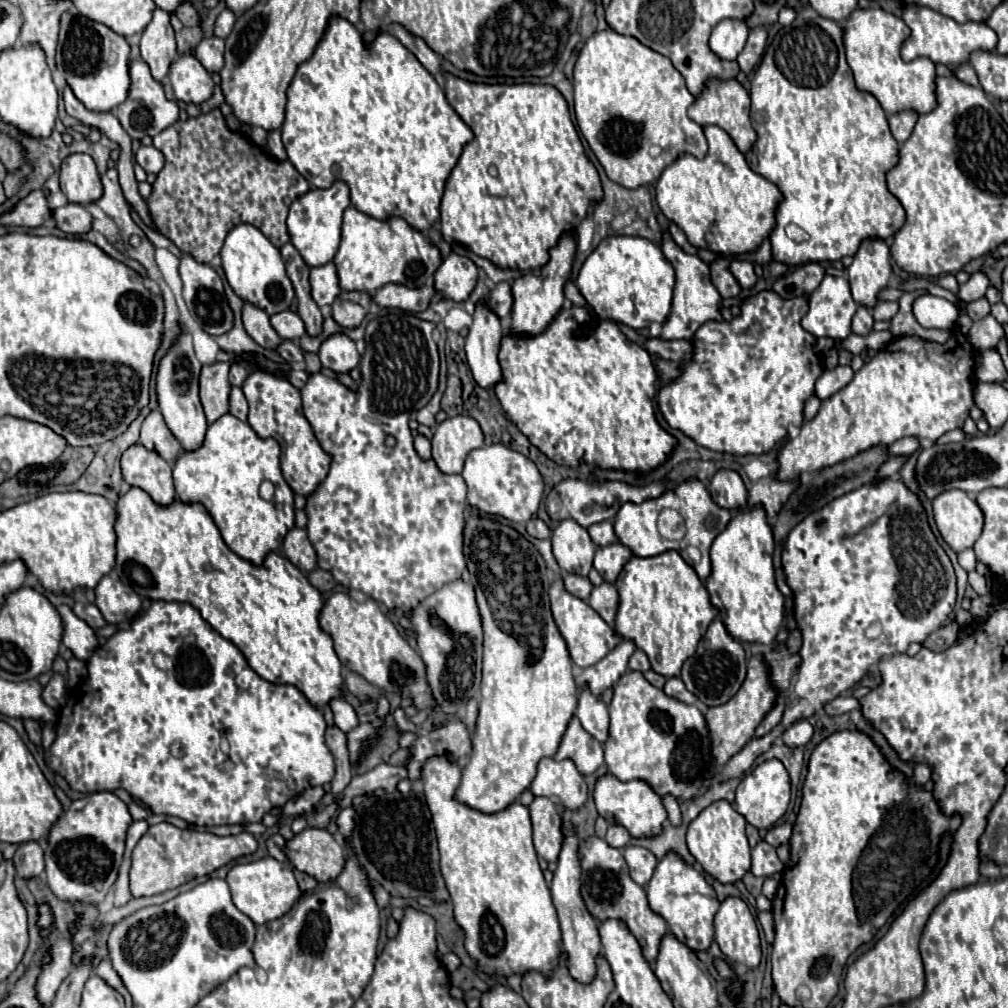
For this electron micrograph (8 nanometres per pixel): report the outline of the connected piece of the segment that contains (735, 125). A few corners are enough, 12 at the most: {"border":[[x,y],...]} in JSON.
{"border":[[710,80],[688,110],[720,126],[742,154],[752,148],[750,96],[738,80]]}

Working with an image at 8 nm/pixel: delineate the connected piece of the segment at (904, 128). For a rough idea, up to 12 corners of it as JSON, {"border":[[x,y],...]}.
{"border":[[898,112],[888,116],[890,132],[904,144],[914,130],[918,114]]}

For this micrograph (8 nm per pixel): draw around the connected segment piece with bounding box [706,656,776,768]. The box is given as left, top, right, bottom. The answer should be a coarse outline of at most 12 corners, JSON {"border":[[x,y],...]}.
{"border":[[762,656],[722,706],[706,710],[710,754],[722,768],[774,706]]}

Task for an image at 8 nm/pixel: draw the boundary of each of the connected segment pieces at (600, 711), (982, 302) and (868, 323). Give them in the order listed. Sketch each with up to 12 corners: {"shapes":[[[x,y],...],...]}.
{"shapes":[[[588,686],[576,716],[596,740],[608,738],[608,706]],[[986,298],[966,304],[970,318],[984,318],[990,312]],[[858,306],[852,318],[852,332],[866,336],[872,332],[870,308]]]}

